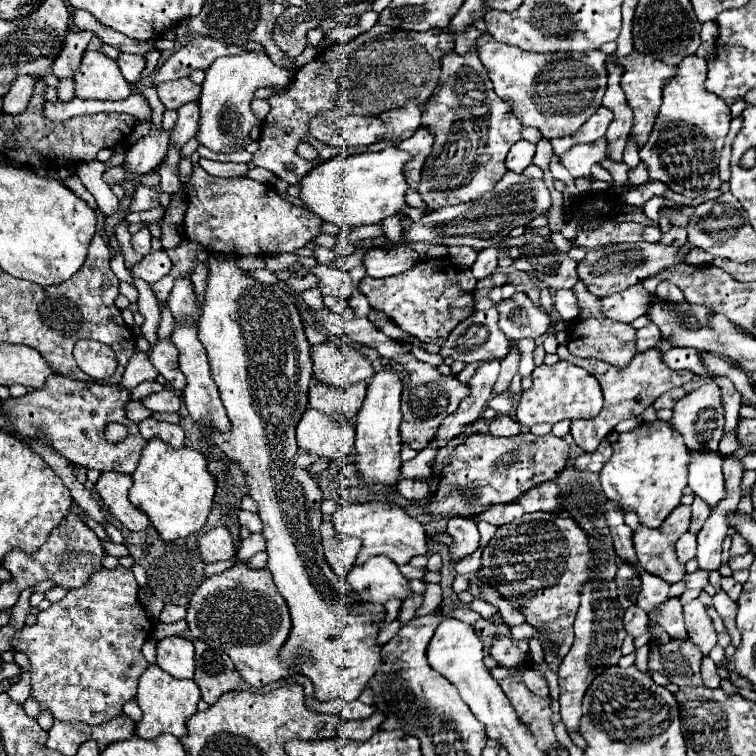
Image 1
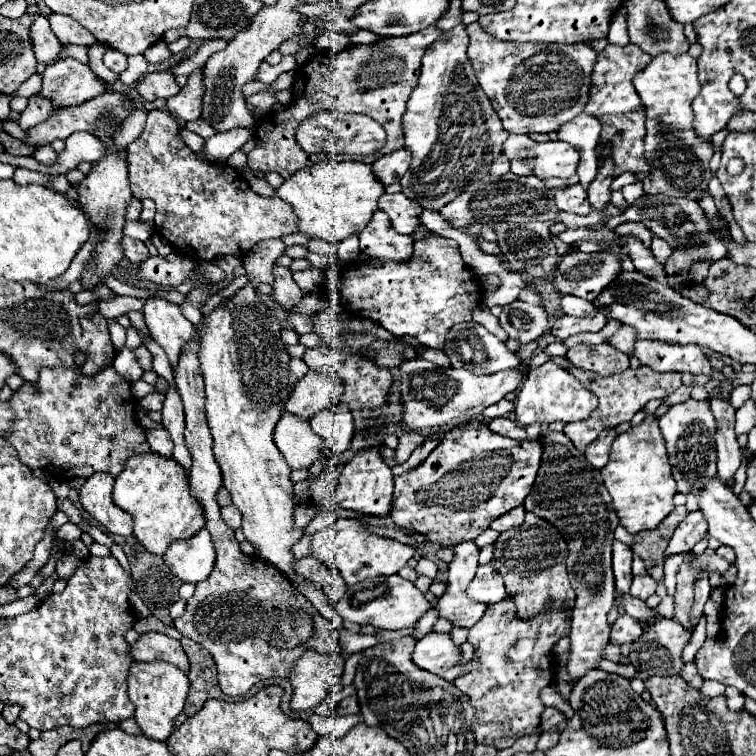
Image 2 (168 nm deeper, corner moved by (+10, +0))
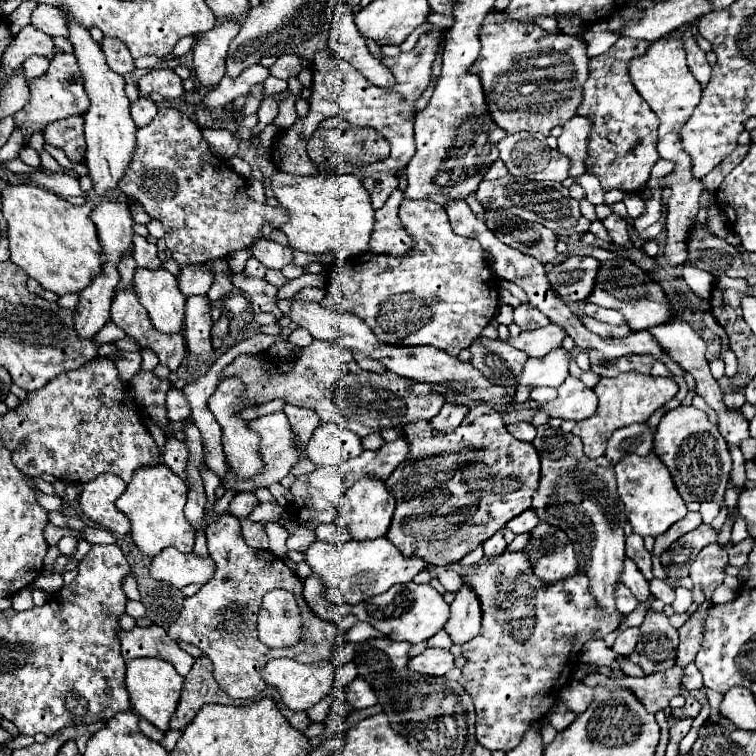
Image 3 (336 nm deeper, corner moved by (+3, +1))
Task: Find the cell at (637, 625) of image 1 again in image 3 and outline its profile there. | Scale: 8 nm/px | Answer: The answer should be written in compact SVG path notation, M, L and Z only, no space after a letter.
M637 627L625 629L625 631L615 639L613 651L615 651L617 655L631 655L631 653L635 651L637 639L639 639L639 629L637 629Z

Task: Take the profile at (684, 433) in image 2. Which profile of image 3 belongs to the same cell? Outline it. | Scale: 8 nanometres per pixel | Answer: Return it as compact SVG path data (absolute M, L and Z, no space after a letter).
M681 405L669 411L657 427L653 451L669 469L679 495L687 503L689 501L699 501L699 503L713 501L717 505L725 503L723 495L733 463L731 463L731 453L727 449L727 441L721 437L717 427L711 425L707 413L695 409L693 405L689 407Z

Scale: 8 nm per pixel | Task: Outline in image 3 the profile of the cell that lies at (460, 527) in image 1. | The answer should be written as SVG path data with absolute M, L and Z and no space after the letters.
M461 587L455 593L455 601L451 603L451 619L447 621L447 635L453 645L463 645L479 635L481 629L481 607L479 599L467 587Z

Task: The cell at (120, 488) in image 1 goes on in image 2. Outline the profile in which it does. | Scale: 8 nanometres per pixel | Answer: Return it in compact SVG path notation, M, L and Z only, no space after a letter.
M92 474L80 488L80 504L110 534L130 536L134 524L132 516L128 516L128 512L114 504L112 490L114 490L112 474Z

